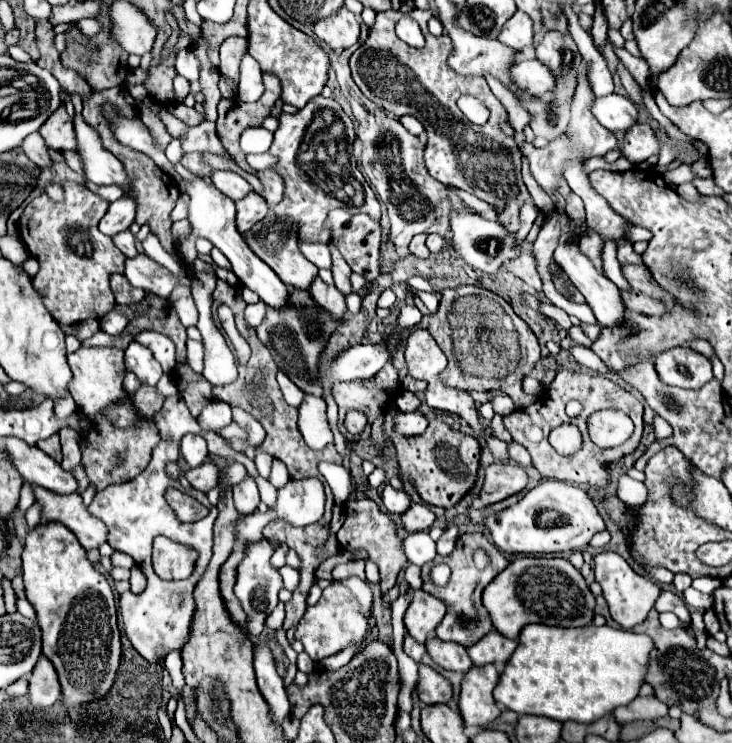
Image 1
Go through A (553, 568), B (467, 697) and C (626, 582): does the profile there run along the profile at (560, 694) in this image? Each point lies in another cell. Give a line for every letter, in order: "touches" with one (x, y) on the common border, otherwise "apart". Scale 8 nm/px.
A: touches (552, 626)
B: touches (493, 694)
C: touches (624, 628)

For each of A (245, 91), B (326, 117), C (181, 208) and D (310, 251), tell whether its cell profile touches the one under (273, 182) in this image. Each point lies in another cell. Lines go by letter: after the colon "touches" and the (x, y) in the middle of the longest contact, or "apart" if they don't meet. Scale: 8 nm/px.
A: apart
B: touches (284, 185)
C: apart
D: apart

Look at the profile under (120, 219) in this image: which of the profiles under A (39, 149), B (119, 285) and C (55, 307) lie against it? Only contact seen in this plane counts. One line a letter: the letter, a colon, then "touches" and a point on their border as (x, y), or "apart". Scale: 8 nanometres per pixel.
A: apart
B: apart
C: touches (99, 222)

